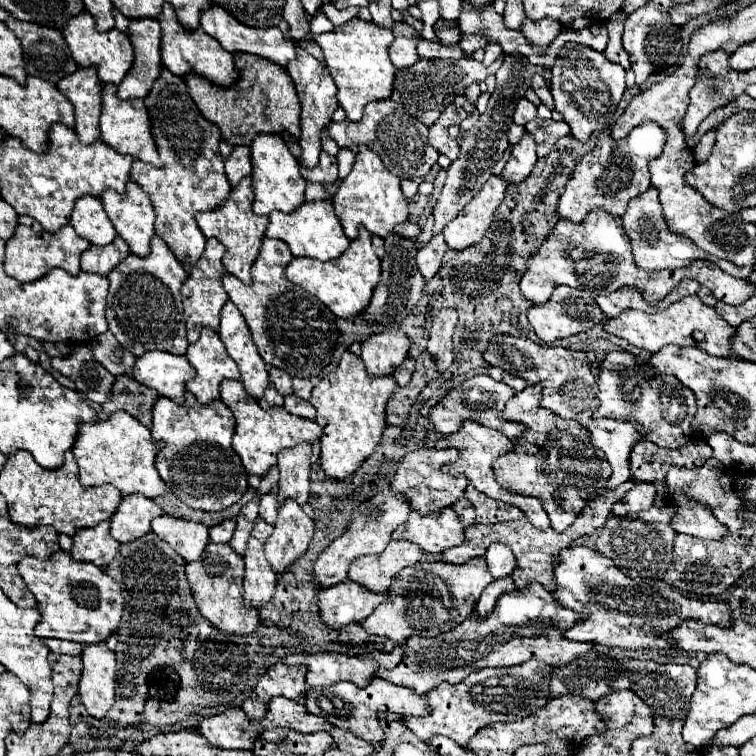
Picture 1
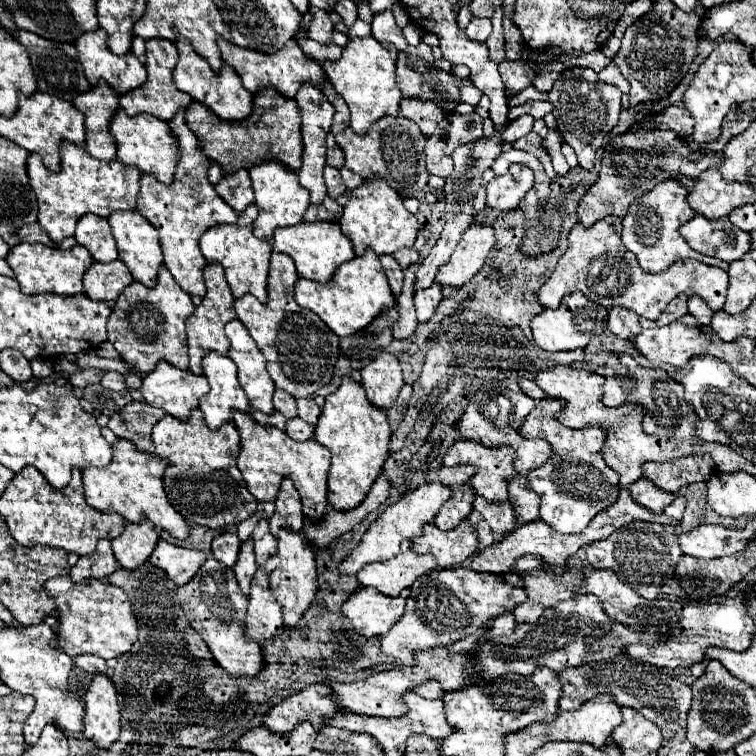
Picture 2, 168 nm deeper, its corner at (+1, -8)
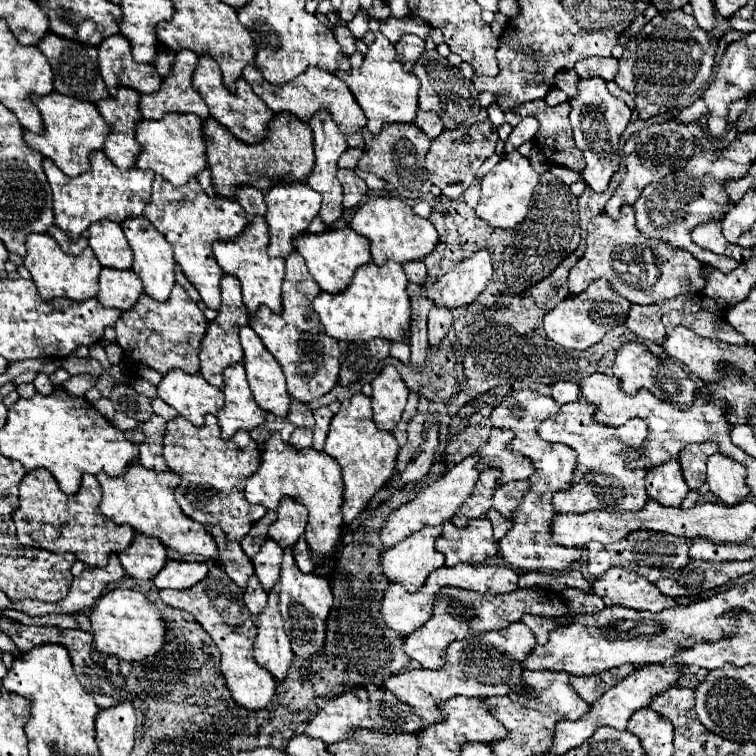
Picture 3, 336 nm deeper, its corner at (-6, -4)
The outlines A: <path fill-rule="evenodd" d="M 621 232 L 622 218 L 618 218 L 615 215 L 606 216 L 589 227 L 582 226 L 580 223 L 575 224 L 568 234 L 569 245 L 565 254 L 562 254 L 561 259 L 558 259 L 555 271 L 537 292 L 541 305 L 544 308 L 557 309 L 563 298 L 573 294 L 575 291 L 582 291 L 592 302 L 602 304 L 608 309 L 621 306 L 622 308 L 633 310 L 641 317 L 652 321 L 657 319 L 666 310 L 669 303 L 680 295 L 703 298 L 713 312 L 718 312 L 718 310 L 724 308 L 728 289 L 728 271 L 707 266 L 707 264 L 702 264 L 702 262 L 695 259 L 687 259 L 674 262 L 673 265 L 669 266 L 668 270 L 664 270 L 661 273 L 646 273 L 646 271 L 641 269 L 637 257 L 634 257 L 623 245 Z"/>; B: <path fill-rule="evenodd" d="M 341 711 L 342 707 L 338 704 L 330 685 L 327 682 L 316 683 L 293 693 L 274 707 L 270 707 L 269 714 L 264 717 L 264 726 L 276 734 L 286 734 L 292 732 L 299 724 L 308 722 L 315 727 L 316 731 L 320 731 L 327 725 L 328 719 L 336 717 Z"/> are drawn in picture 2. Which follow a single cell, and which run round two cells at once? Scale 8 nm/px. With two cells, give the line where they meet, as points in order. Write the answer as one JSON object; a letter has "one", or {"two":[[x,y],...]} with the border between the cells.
{"A":"one","B":"one"}

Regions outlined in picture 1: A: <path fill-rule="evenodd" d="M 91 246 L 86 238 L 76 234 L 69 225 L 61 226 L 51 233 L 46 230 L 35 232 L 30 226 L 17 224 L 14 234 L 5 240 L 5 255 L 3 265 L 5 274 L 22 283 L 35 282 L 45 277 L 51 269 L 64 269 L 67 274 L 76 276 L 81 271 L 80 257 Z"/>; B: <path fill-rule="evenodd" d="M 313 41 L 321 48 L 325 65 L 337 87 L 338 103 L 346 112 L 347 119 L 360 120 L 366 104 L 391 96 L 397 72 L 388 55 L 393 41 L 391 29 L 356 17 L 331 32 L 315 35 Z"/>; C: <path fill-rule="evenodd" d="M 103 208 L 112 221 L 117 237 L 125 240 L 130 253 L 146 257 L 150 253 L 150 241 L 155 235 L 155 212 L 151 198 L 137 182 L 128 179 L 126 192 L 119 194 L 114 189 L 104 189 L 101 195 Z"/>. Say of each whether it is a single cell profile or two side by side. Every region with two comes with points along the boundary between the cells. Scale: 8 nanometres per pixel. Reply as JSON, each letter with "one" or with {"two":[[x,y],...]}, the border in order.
{"A":"one","B":"one","C":"one"}

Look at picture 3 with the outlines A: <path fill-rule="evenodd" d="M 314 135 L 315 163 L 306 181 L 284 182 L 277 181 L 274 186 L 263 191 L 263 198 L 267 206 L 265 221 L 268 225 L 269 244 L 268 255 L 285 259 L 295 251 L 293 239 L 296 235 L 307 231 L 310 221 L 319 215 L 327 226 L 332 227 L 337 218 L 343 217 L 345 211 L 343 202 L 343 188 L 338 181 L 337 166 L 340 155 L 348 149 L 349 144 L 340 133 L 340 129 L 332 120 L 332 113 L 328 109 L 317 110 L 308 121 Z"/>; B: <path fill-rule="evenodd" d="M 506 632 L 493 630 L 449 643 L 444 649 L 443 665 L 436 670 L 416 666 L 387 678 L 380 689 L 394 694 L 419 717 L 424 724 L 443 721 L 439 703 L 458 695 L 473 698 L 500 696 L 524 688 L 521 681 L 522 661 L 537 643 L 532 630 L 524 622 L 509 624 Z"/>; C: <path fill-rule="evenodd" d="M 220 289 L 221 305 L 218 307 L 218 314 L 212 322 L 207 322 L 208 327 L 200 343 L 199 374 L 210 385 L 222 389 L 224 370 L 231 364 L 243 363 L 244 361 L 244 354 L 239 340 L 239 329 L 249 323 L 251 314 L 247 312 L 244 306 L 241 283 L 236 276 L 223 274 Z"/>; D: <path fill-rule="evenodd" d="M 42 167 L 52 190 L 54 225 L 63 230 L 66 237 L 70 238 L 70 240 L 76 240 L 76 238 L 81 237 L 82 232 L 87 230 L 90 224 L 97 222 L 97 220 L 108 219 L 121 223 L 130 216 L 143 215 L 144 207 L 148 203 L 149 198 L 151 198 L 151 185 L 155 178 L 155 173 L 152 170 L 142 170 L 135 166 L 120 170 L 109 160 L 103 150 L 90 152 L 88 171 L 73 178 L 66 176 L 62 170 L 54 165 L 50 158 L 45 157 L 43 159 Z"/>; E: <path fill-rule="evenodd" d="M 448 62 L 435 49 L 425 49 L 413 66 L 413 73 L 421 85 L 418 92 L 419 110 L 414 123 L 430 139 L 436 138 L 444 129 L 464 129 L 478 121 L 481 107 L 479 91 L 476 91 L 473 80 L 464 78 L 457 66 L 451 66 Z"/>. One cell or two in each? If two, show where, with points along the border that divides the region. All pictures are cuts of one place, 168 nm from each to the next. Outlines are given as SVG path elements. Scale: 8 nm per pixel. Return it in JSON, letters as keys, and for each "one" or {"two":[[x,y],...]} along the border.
{"A":{"two":[[304,181],[322,198],[318,211],[319,214]]},"B":"one","C":"one","D":"one","E":{"two":[[419,110],[432,109],[439,116],[445,128]]}}

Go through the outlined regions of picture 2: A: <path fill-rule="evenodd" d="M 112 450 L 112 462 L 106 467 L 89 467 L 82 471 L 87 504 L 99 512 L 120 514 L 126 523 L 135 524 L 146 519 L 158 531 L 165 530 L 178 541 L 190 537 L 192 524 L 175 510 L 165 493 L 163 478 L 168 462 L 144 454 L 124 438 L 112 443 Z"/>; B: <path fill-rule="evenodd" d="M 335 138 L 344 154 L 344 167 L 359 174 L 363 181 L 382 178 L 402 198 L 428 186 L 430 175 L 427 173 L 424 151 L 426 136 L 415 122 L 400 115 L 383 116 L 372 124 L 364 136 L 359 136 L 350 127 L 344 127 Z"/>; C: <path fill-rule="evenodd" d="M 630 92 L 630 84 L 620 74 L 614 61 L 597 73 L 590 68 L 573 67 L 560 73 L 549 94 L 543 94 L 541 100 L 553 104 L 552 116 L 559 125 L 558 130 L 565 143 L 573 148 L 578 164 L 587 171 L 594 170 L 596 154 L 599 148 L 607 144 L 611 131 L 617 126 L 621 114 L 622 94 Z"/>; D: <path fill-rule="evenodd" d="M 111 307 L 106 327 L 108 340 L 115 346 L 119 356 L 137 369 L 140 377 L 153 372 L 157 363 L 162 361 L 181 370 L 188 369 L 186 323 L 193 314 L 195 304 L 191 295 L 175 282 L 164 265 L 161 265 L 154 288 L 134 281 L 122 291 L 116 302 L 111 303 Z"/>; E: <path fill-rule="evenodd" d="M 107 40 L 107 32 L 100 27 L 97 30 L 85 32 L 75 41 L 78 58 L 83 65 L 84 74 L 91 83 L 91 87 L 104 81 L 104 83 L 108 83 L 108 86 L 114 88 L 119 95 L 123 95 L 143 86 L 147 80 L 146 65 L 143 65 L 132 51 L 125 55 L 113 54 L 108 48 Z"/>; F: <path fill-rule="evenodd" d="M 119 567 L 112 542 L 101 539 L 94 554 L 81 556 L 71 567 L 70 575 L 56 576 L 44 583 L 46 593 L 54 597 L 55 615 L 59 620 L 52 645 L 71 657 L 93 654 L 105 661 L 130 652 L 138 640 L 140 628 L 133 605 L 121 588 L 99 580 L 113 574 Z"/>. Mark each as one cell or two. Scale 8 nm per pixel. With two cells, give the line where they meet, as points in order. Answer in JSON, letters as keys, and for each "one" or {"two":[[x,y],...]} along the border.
{"A":"one","B":"one","C":{"two":[[598,73],[600,79],[615,85],[622,93]]},"D":"one","E":"one","F":{"two":[[70,575],[76,582],[88,578],[98,579]]}}

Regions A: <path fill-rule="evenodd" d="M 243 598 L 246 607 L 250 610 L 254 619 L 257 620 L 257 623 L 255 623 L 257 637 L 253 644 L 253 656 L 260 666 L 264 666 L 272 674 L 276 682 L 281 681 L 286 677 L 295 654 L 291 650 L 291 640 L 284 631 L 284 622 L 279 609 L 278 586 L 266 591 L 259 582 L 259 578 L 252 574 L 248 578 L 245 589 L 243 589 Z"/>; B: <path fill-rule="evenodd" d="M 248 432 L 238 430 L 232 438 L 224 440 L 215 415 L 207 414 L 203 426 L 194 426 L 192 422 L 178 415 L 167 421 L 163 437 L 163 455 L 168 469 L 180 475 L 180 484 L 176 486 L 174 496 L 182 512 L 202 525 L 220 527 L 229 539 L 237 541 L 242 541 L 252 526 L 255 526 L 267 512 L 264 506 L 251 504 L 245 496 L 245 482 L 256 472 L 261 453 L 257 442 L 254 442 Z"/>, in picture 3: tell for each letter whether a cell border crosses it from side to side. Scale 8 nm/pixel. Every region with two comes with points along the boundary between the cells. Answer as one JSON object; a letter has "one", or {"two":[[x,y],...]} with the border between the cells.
{"A":{"two":[[267,591],[264,606],[254,618]]},"B":"one"}

